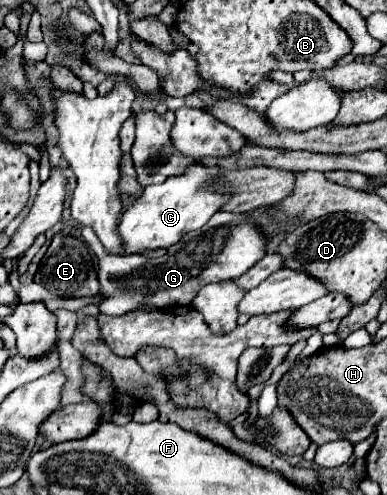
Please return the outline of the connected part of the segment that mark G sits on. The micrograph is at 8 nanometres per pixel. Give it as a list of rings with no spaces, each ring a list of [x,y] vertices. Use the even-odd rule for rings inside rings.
[[[217,212],[215,216],[211,216],[211,220],[191,232],[185,234],[175,246],[169,246],[167,254],[161,258],[145,258],[141,254],[131,254],[131,256],[111,256],[103,252],[103,246],[99,242],[99,238],[95,236],[92,228],[88,226],[78,225],[84,240],[91,246],[91,250],[99,256],[99,282],[101,282],[101,296],[105,298],[101,302],[101,312],[103,314],[125,314],[129,310],[137,310],[137,304],[149,304],[149,306],[187,306],[193,296],[199,292],[201,286],[209,284],[209,282],[221,282],[221,280],[229,280],[229,278],[239,278],[239,274],[247,272],[251,266],[255,266],[255,262],[259,262],[259,258],[263,258],[267,254],[267,244],[271,242],[271,238],[265,234],[265,230],[255,224],[251,220],[249,214],[231,214],[231,212]]]

